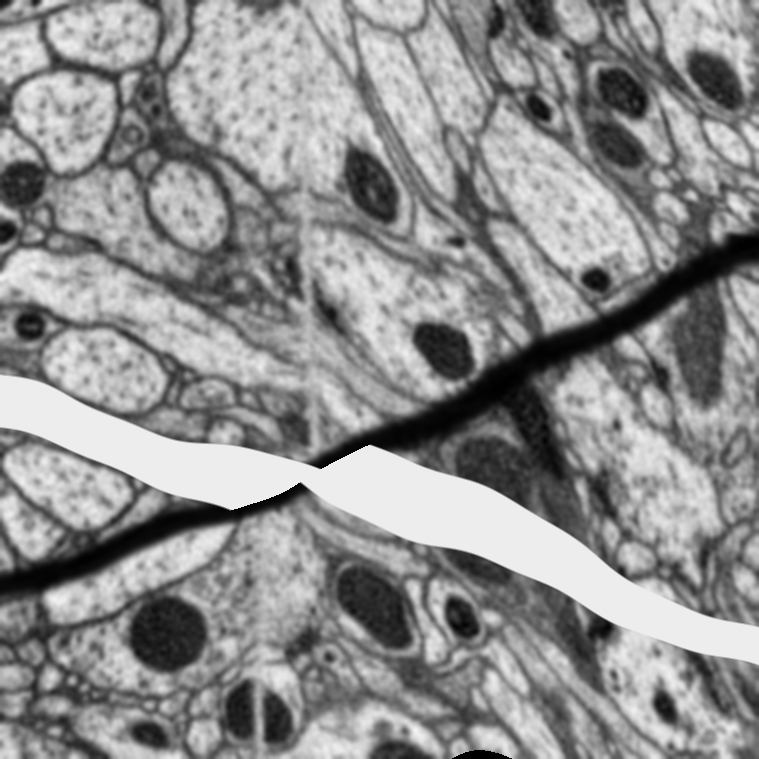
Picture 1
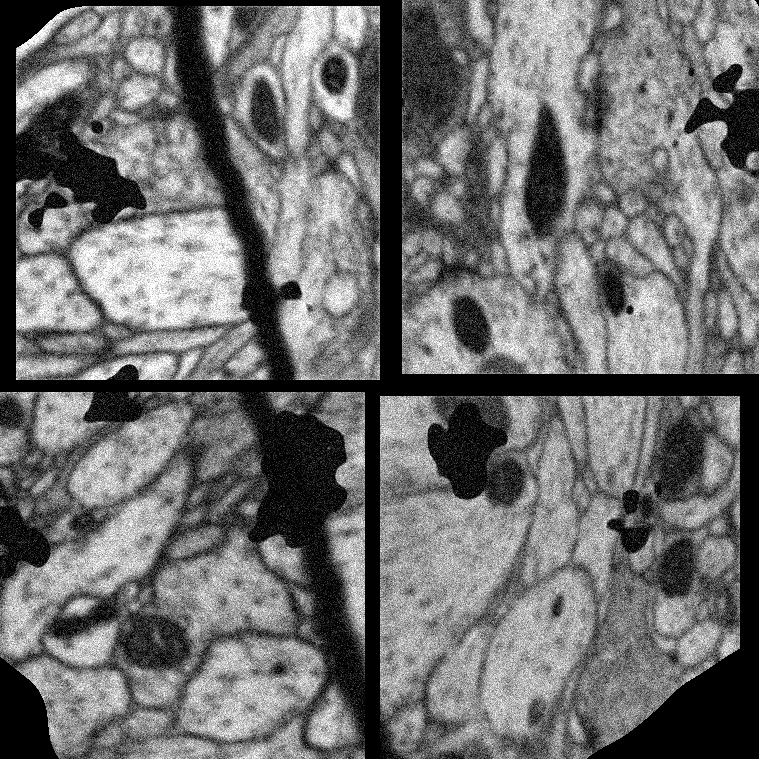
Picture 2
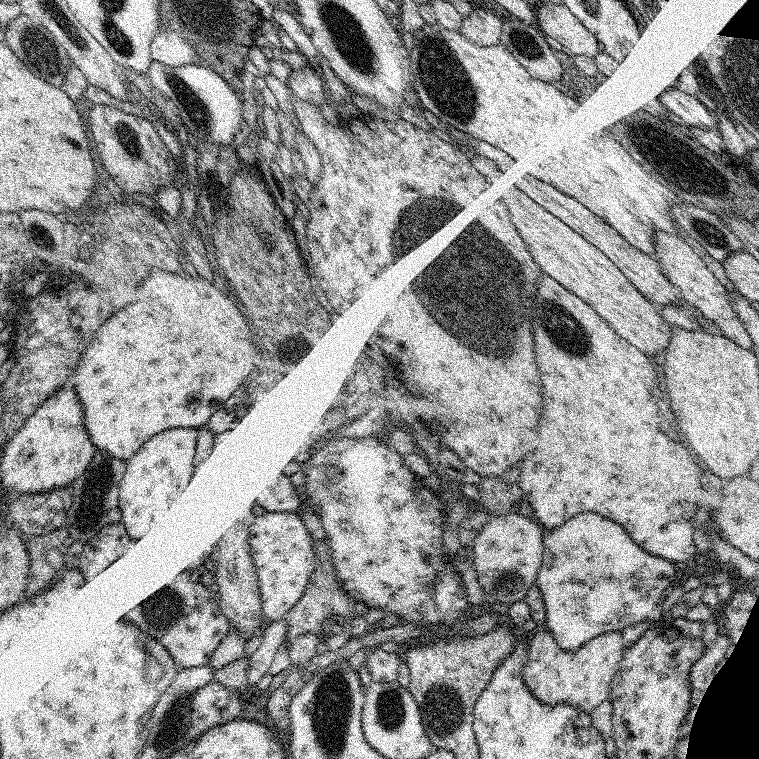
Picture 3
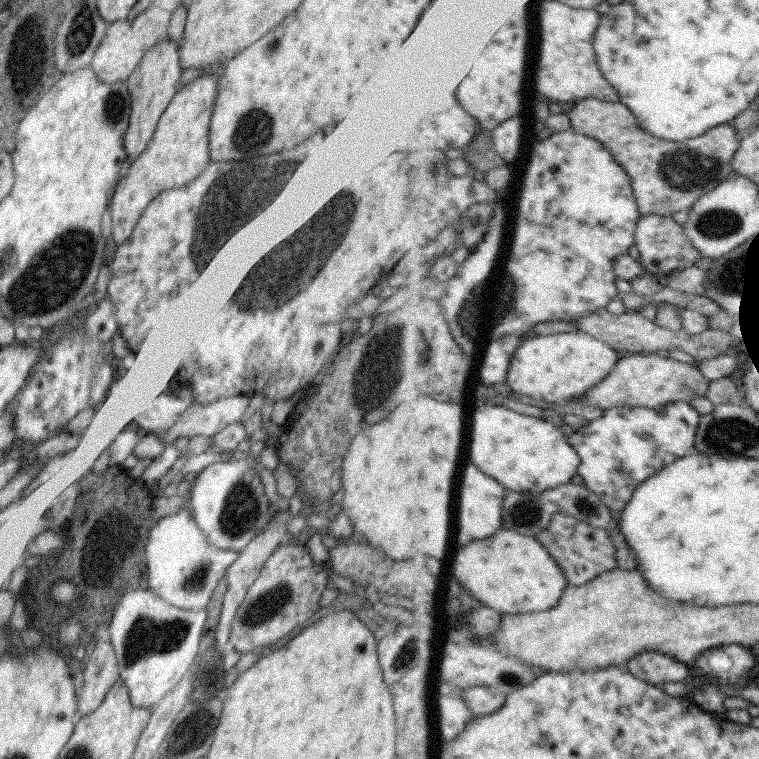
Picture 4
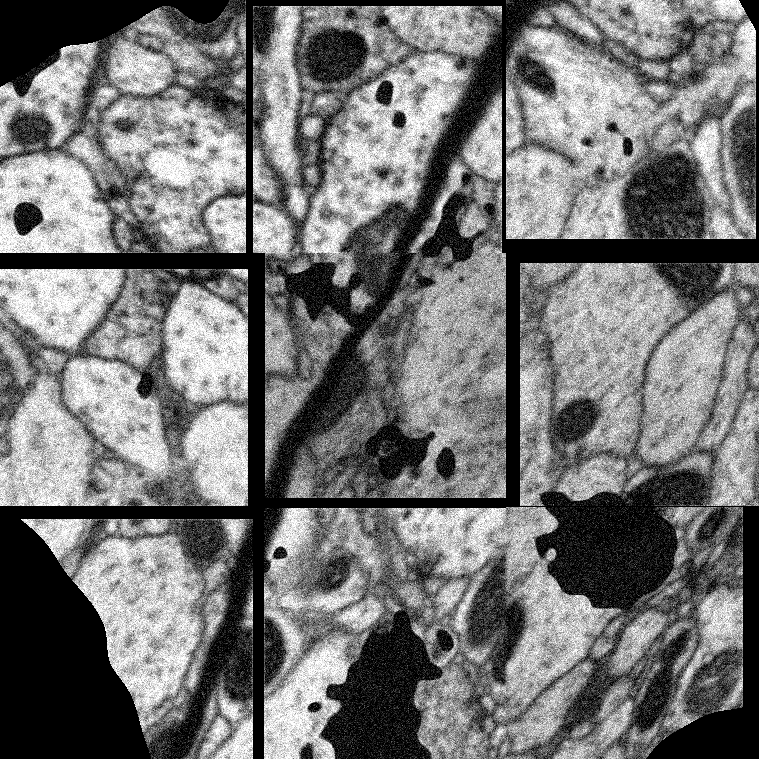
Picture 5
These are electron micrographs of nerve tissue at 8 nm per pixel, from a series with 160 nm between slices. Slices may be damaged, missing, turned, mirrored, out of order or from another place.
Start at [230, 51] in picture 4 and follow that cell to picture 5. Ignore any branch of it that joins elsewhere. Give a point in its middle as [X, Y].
[686, 373]

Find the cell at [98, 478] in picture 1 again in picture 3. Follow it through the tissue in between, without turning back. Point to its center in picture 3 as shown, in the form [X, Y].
[153, 482]

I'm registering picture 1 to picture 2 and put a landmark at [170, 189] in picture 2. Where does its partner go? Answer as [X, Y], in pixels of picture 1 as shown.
[182, 607]

